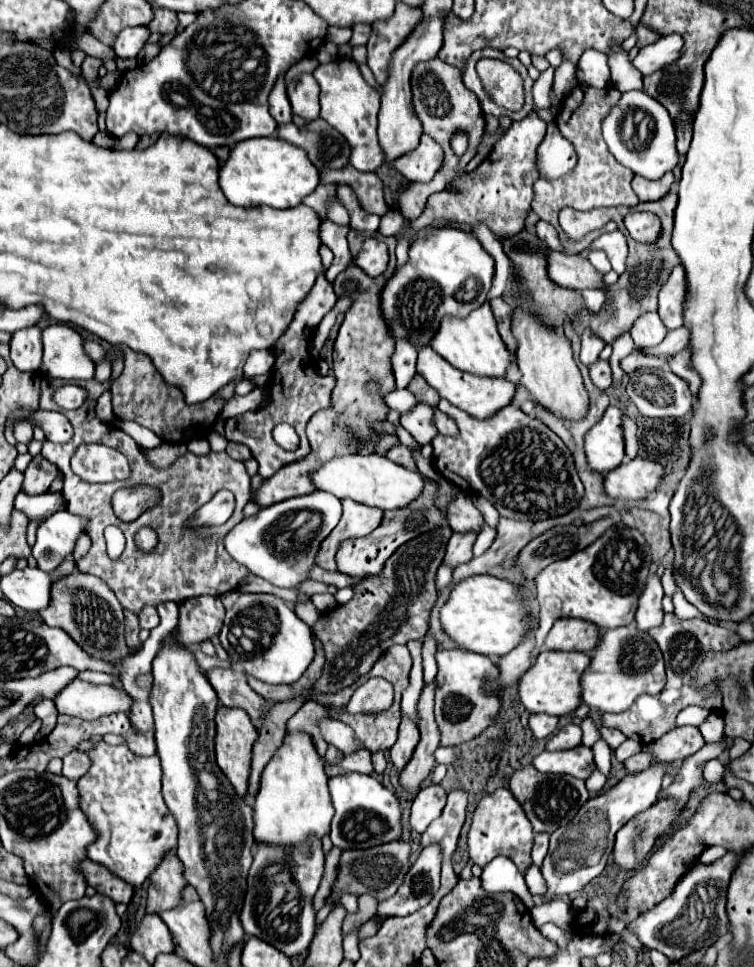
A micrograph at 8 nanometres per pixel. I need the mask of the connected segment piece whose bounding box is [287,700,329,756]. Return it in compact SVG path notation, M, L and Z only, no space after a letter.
M307 700L301 710L289 718L287 722L287 728L289 730L303 730L307 734L313 736L313 742L317 746L317 752L321 756L325 756L325 750L327 750L327 742L323 740L323 734L319 732L319 720L325 716L325 708L319 704L319 702L313 702L313 700Z

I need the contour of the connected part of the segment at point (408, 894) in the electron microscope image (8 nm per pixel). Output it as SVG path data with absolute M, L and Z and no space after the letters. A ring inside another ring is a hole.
M429 844L421 850L419 858L405 876L405 882L395 896L381 902L377 916L409 916L421 906L429 904L433 894L439 890L439 872L441 872L443 852L439 844Z

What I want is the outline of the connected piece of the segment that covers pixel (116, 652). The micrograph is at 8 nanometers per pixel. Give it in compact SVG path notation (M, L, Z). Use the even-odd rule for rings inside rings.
M75 570L73 574L53 582L51 604L39 614L47 626L63 628L93 658L117 662L129 656L129 648L125 644L125 632L123 632L123 608L117 596L97 576Z

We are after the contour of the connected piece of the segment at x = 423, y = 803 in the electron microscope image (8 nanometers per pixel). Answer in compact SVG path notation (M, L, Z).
M439 784L423 788L415 796L413 806L411 806L411 828L415 832L423 834L427 830L427 826L443 812L445 798L447 798L447 792Z

